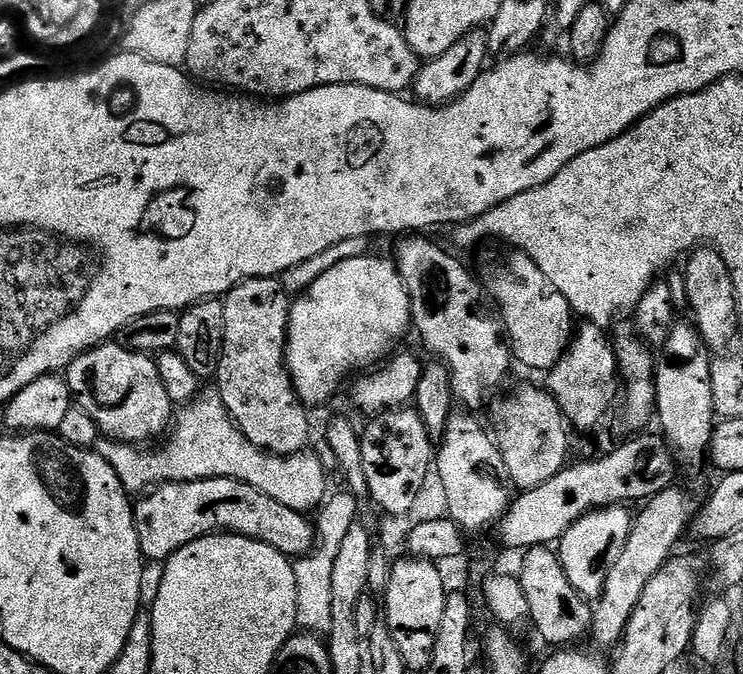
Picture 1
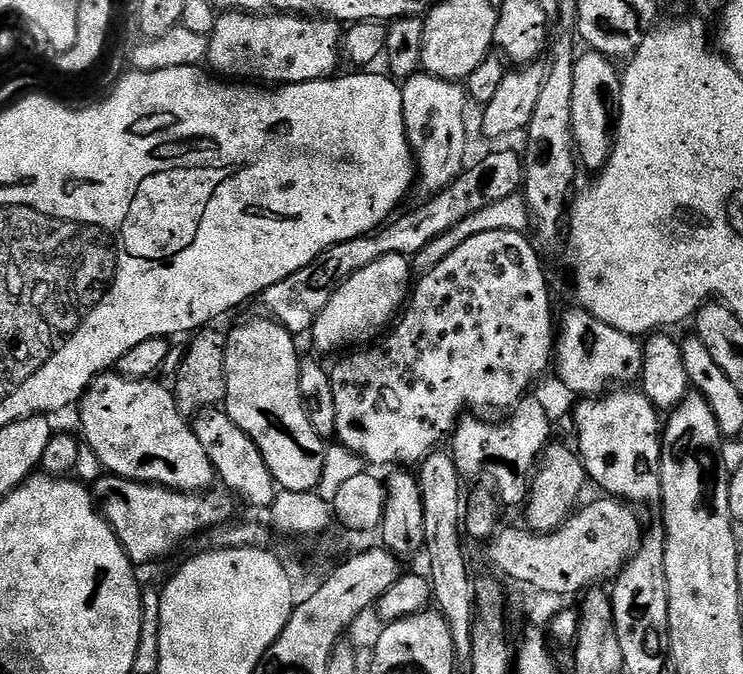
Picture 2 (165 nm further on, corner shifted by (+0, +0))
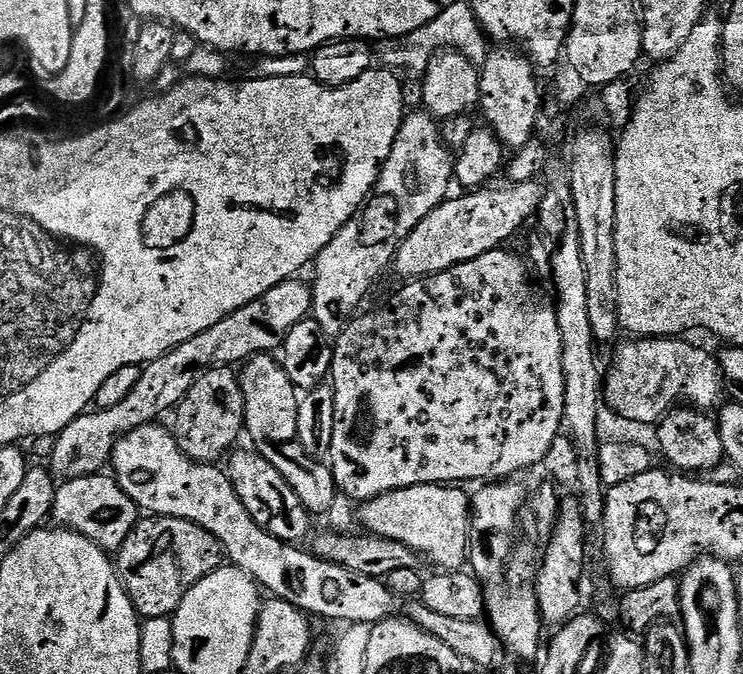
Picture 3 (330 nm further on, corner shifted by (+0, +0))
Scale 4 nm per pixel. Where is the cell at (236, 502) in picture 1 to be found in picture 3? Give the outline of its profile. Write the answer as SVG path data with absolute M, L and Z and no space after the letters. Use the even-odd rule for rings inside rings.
M97 474L66 480L59 486L61 488L57 490L56 496L51 497L51 519L59 527L70 528L73 532L90 538L90 542L109 554L119 552L122 542L126 542L138 519L136 504L130 494L122 490L119 479L108 474Z

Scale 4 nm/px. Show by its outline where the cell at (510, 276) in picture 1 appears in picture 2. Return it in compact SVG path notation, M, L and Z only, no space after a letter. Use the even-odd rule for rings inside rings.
M579 306L573 308L564 320L564 333L558 336L558 360L564 363L560 368L561 382L576 398L595 398L607 393L612 385L628 386L639 381L644 353L641 341L614 330L614 326L606 326L606 322L598 322L594 314Z

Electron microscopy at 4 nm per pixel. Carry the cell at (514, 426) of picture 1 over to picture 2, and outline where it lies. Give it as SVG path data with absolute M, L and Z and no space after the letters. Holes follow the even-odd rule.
M549 443L540 457L532 482L528 486L527 501L522 508L525 520L523 523L534 532L553 532L563 526L568 517L577 511L584 484L589 483L588 472L579 455L573 449L571 452L566 445L556 443Z

